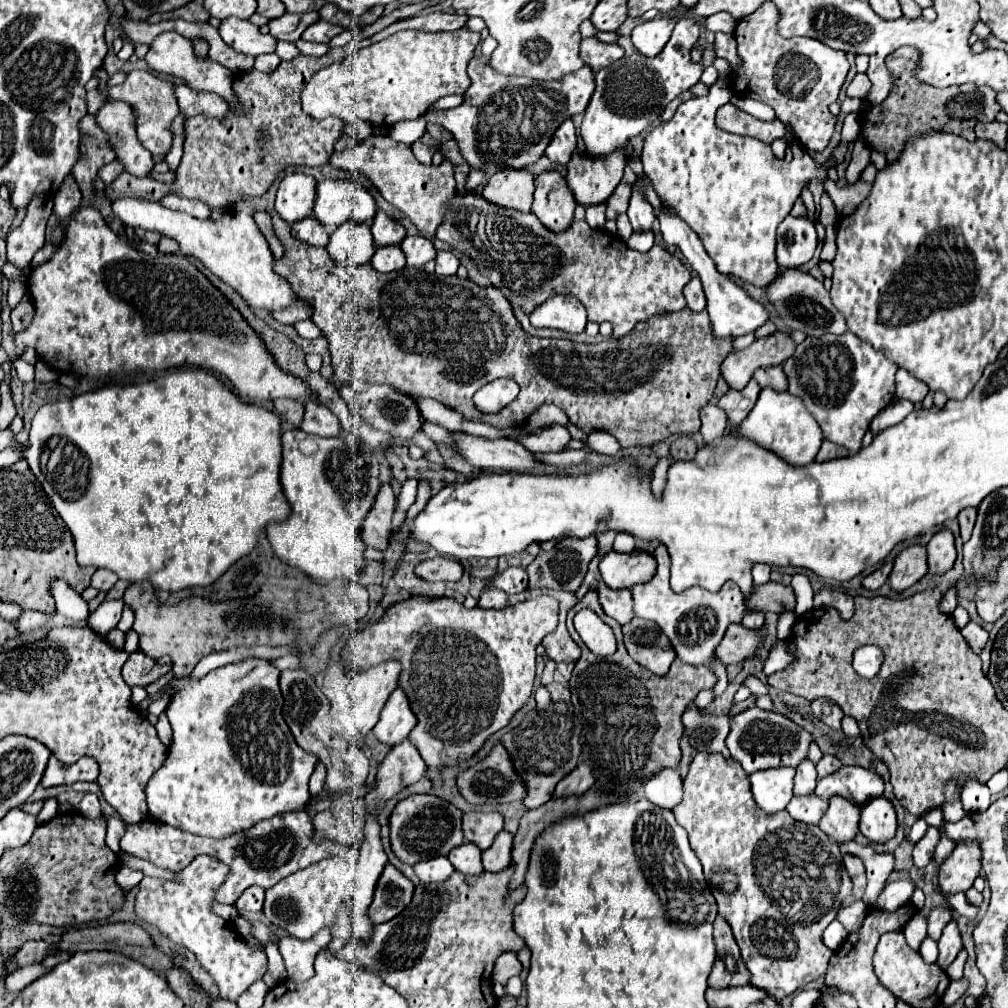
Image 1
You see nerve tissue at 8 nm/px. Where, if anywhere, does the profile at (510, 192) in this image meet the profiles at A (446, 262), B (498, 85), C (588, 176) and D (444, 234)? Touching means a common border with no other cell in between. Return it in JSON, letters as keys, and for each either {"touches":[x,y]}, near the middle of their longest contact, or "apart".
{"A":"apart","B":{"touches":[513,168]},"C":"apart","D":{"touches":[503,207]}}

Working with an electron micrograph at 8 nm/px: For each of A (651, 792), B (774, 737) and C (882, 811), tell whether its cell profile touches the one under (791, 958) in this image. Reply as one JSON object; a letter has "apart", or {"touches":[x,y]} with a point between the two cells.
{"A":{"touches":[682,795]},"B":{"touches":[739,765]},"C":"apart"}

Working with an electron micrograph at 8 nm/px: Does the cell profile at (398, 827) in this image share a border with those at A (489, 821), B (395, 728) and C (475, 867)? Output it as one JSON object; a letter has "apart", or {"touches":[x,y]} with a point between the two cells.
{"A":{"touches":[462,827]},"B":"apart","C":{"touches":[453,848]}}

